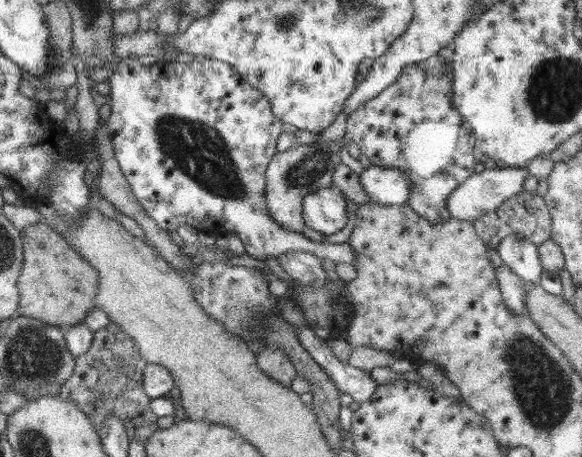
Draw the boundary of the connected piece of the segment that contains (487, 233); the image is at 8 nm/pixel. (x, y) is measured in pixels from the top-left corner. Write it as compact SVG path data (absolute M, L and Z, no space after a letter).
M521 191L509 201L486 217L481 216L473 222L477 236L487 245L488 249L497 250L498 244L505 236L513 235L533 244L540 245L550 239L552 231L551 215L544 198L536 192Z

